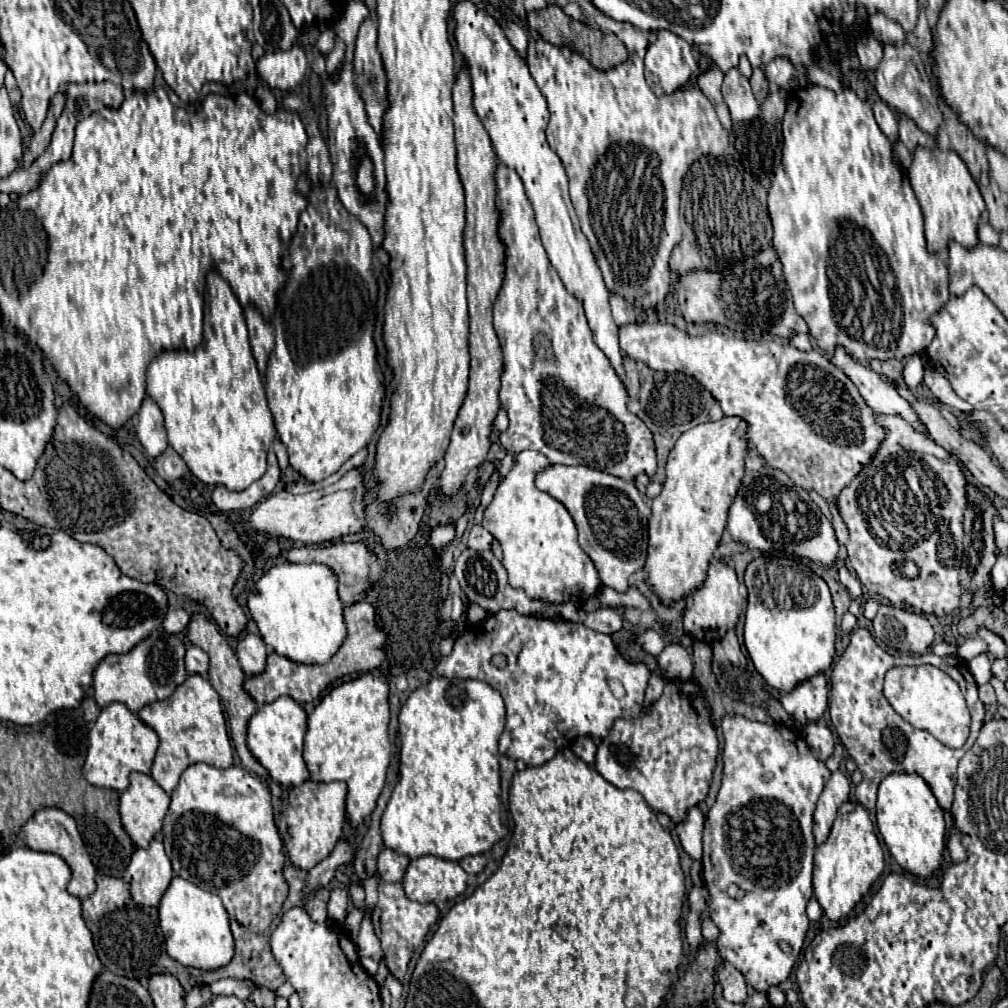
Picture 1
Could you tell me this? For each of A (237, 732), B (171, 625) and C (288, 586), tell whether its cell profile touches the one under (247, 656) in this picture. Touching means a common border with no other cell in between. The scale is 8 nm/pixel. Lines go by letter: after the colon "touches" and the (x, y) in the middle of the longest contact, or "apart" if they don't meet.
A: touches (240, 663)
B: apart
C: touches (264, 641)

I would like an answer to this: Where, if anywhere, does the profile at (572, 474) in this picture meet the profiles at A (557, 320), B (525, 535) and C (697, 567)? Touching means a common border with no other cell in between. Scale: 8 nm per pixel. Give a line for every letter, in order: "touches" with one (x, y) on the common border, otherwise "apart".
A: touches (593, 468)
B: touches (572, 521)
C: touches (647, 534)

